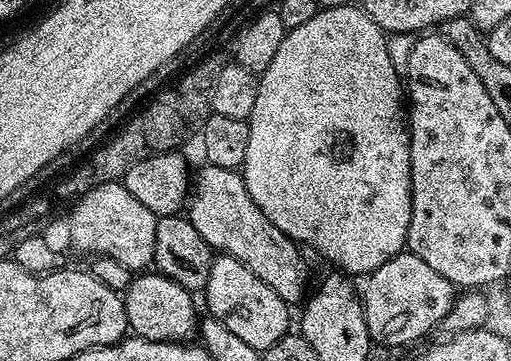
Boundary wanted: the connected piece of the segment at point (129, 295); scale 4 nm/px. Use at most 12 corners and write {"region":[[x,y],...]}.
{"region":[[158,272],[122,291],[130,333],[190,343],[200,315],[192,291]]}

